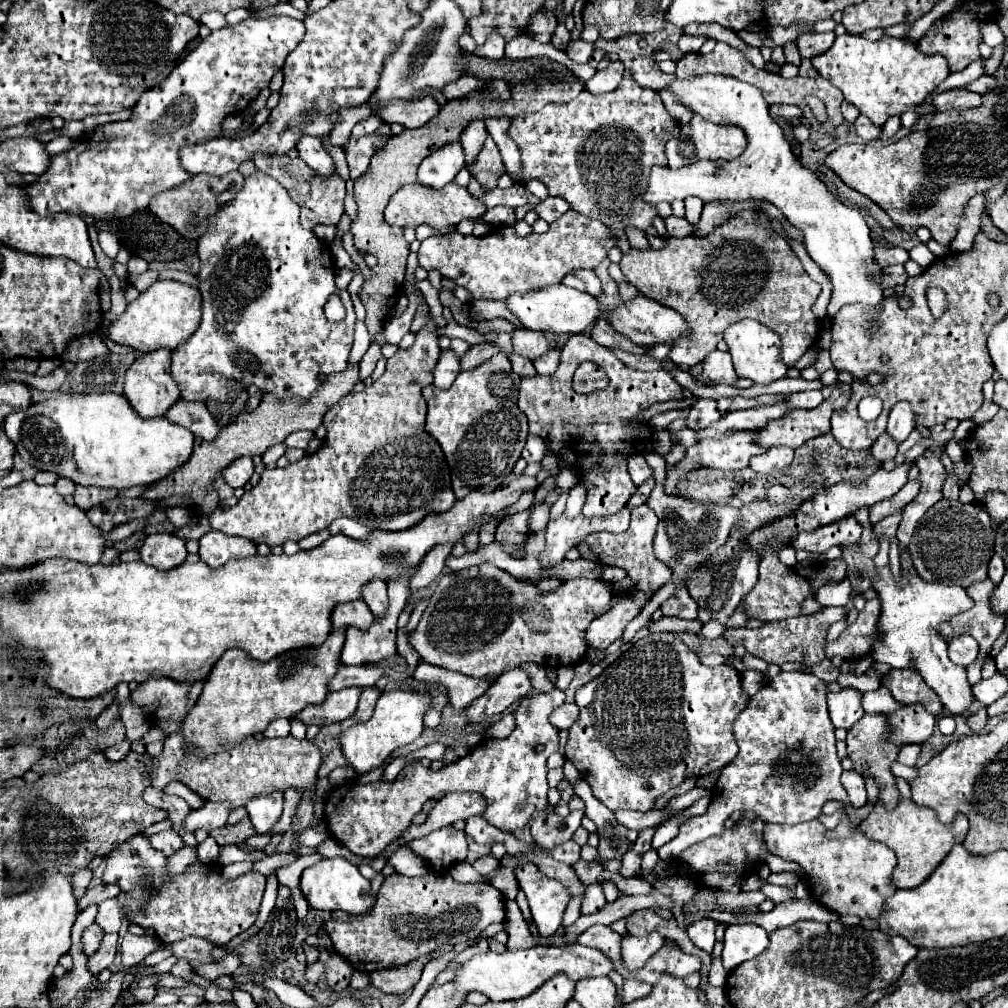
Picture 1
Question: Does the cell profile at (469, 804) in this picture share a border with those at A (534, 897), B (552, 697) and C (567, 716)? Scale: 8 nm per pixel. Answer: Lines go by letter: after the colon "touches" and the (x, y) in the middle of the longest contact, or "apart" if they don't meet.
A: apart
B: touches (467, 791)
C: apart

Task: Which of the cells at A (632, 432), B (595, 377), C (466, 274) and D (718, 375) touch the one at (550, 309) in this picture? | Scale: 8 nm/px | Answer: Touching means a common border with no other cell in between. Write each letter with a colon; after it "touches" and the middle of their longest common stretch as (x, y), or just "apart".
A: touches (578, 333)
B: apart
C: touches (533, 290)
D: apart

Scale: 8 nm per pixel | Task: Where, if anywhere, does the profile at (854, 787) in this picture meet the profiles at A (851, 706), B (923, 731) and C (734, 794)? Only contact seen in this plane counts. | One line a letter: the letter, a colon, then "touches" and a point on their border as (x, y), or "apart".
A: apart
B: apart
C: touches (845, 788)

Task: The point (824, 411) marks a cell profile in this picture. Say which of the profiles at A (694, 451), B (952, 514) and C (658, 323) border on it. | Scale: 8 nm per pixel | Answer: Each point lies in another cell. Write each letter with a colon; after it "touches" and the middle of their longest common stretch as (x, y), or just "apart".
A: touches (757, 441)
B: apart
C: apart

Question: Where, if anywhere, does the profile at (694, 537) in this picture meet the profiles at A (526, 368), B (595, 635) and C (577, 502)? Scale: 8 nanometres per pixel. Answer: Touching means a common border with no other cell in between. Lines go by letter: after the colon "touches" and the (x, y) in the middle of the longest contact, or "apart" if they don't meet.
A: apart
B: touches (630, 621)
C: apart

